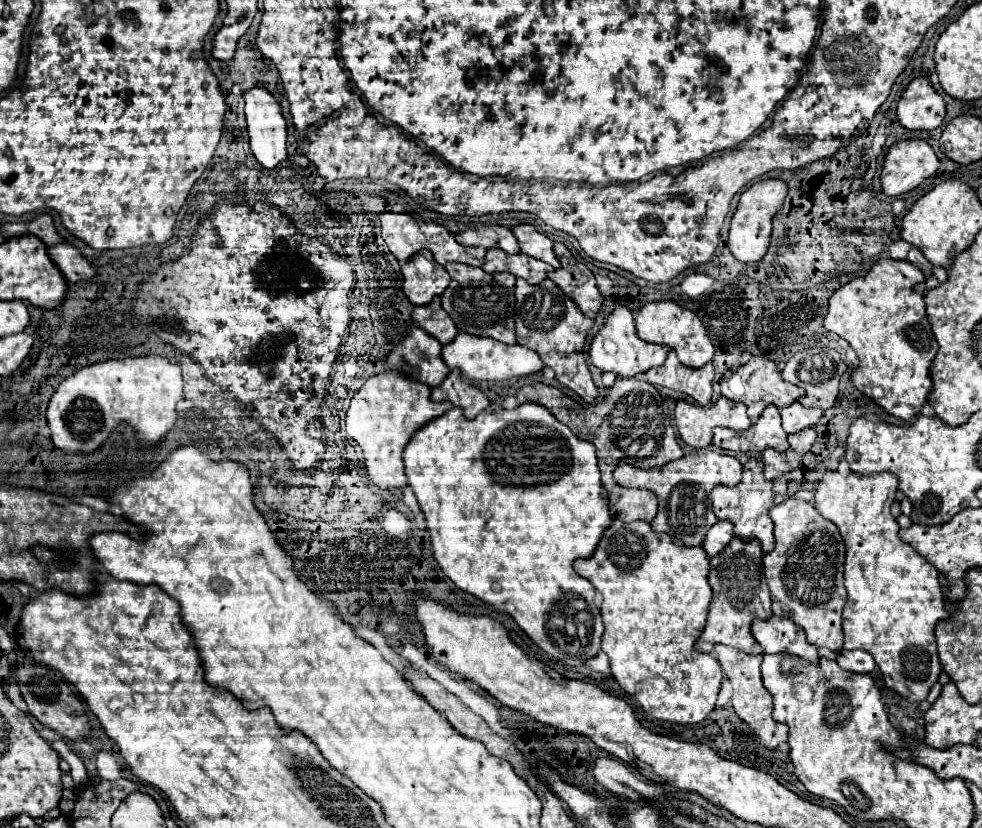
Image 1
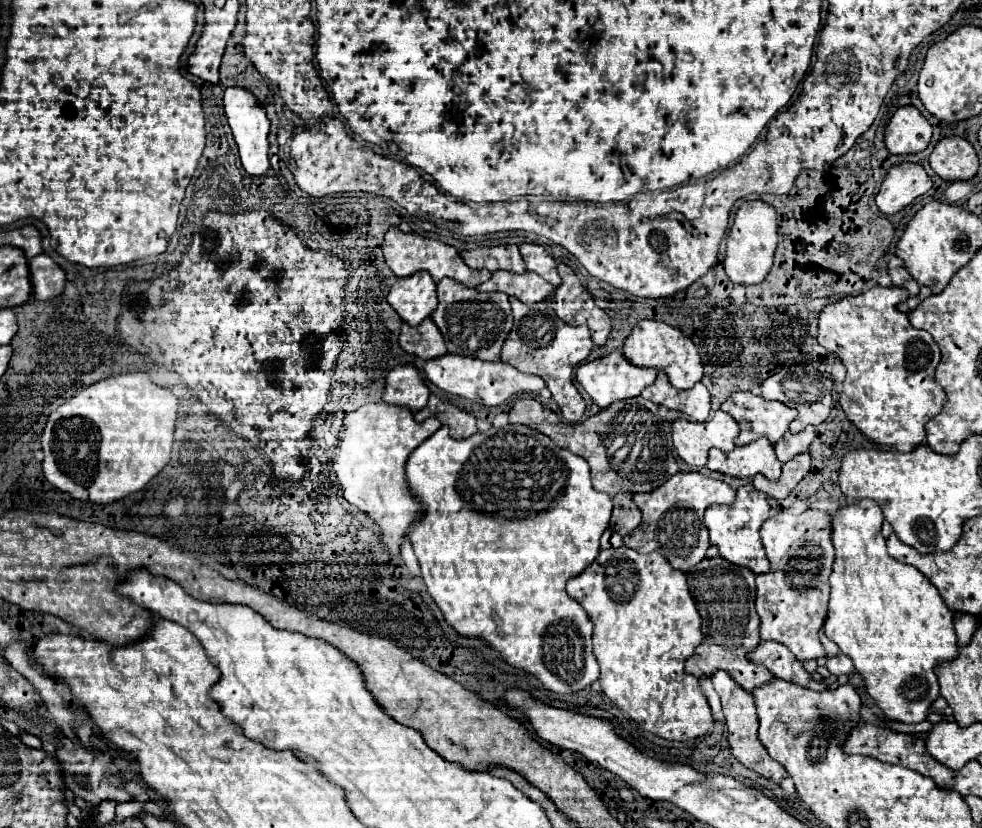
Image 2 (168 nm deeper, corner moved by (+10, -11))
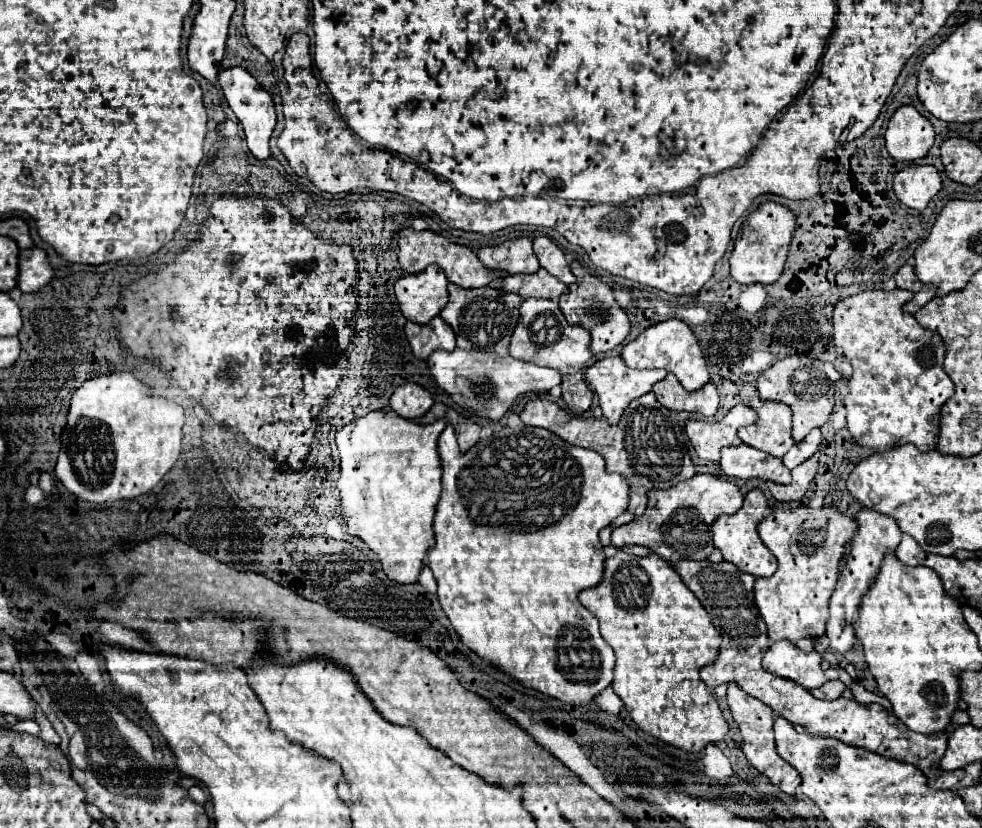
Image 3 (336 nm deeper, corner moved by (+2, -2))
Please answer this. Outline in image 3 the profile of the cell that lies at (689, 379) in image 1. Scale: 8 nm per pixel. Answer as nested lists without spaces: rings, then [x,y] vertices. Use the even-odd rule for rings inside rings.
[[[668,373],[662,381],[654,383],[652,393],[668,409],[690,411],[690,413],[698,413],[704,417],[712,417],[720,401],[718,389],[714,387],[714,383],[706,383],[704,387],[696,391],[686,391],[672,373]]]

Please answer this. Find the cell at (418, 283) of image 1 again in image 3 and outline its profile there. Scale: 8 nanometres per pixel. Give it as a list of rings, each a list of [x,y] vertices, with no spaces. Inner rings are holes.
[[[430,265],[420,273],[404,275],[396,281],[394,291],[400,311],[408,321],[430,323],[448,303],[448,279],[438,265]]]

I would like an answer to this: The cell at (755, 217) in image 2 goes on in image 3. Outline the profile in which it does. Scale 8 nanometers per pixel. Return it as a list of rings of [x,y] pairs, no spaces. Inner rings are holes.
[[[764,201],[756,211],[750,213],[750,217],[744,223],[742,237],[736,239],[734,251],[730,255],[730,275],[744,285],[774,283],[784,271],[794,229],[796,217],[788,207],[774,201]]]

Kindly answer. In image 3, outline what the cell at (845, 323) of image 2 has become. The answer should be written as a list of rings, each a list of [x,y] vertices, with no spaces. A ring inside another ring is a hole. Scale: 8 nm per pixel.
[[[862,291],[858,295],[846,297],[836,303],[832,313],[834,325],[834,345],[842,347],[842,353],[852,363],[852,377],[848,381],[850,393],[844,397],[848,431],[856,443],[872,447],[882,453],[896,445],[914,443],[920,451],[936,447],[940,431],[940,407],[954,395],[954,383],[944,373],[944,341],[938,333],[920,327],[914,315],[906,313],[902,307],[912,299],[912,291]]]

